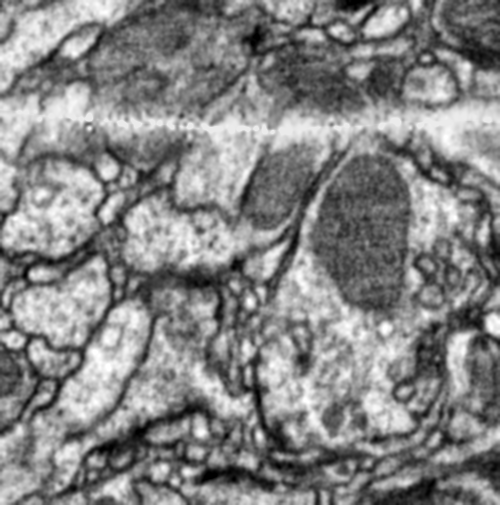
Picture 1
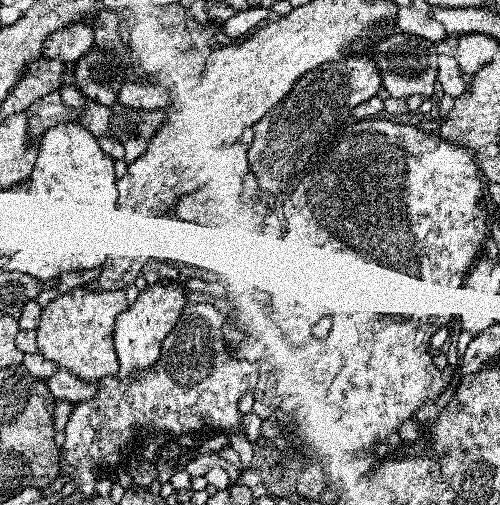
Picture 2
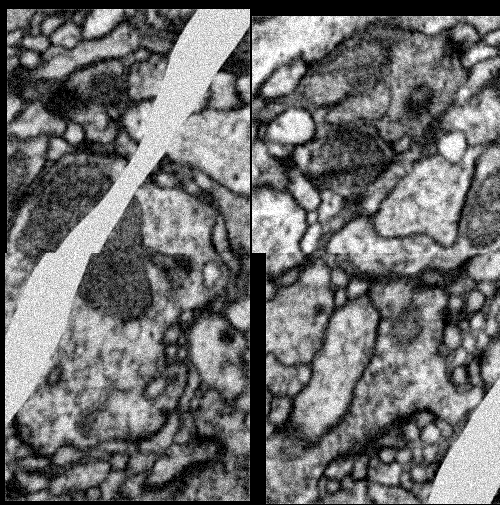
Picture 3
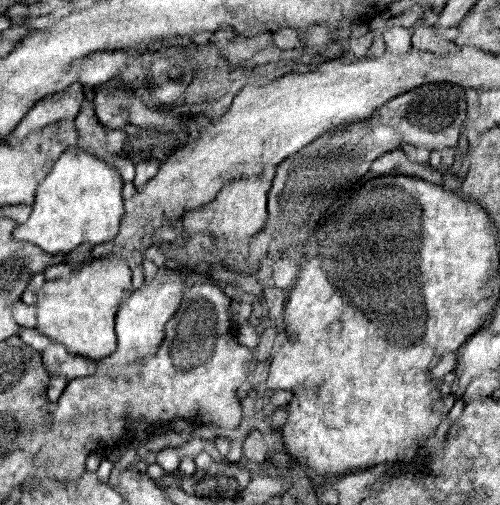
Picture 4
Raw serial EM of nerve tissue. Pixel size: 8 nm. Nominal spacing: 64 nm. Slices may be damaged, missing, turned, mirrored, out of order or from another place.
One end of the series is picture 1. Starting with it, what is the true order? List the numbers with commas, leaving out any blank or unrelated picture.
1, 3, 4, 2

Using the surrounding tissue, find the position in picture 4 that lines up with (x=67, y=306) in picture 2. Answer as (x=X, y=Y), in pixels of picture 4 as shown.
(x=72, y=283)

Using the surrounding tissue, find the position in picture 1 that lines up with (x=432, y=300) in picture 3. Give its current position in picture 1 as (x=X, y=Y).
(x=207, y=296)

